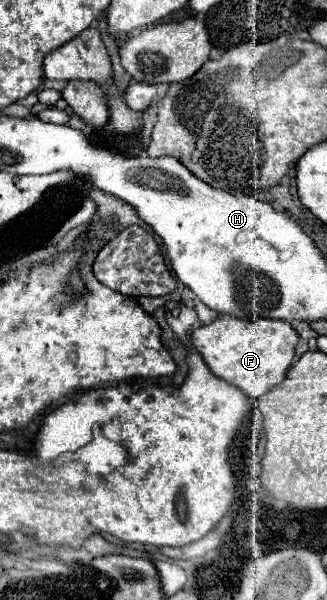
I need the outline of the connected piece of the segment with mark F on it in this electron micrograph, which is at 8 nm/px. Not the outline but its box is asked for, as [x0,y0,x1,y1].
[192,316,298,400]

